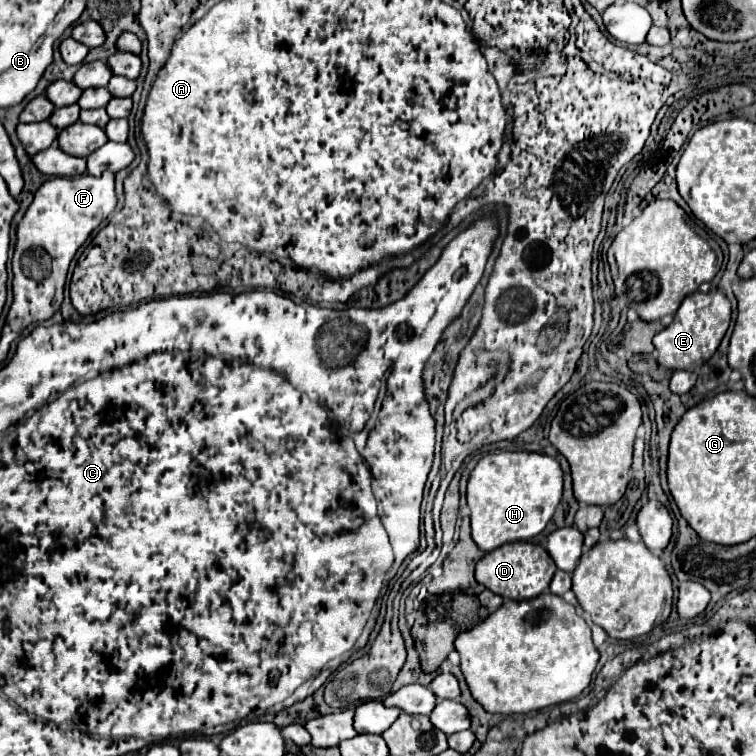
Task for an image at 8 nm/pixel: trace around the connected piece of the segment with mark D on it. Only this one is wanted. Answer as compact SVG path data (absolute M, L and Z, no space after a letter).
M509 542L491 552L487 552L475 566L475 578L485 588L491 588L495 594L511 600L531 600L545 592L551 584L557 566L549 552L533 542Z

